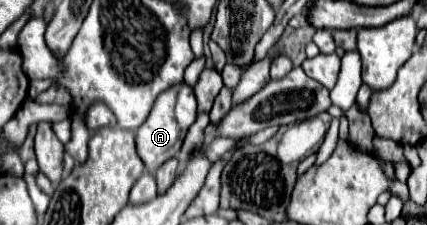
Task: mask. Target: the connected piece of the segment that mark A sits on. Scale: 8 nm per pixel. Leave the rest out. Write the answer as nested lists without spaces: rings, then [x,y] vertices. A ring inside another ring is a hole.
[[[179,83],[173,89],[167,89],[165,93],[161,93],[157,97],[157,101],[151,109],[151,115],[139,127],[137,137],[135,137],[137,153],[139,153],[141,161],[145,163],[147,173],[155,173],[165,161],[173,159],[179,153],[181,143],[185,139],[185,133],[195,123],[195,119],[197,119],[197,101],[195,101],[193,89],[187,87],[185,83]]]

